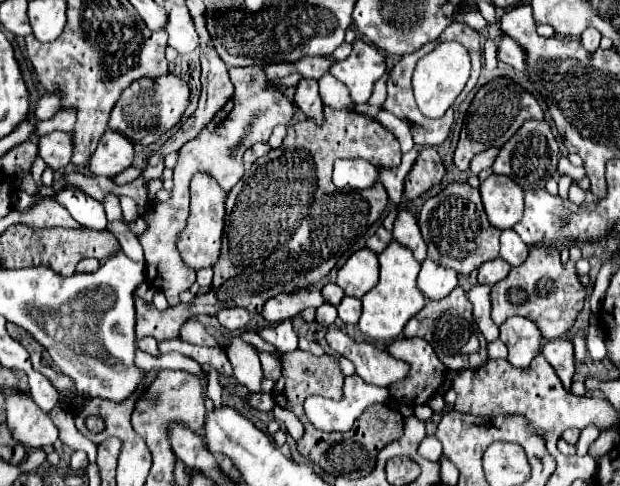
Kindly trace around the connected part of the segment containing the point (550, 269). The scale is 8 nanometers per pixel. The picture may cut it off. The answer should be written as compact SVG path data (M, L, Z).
M530 246L528 258L510 270L510 274L492 286L492 320L500 326L510 316L530 318L546 340L560 338L570 330L578 312L582 310L586 290L582 288L576 268L560 262L560 250L554 246Z

